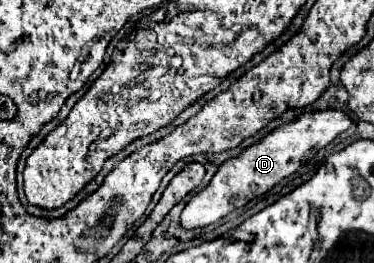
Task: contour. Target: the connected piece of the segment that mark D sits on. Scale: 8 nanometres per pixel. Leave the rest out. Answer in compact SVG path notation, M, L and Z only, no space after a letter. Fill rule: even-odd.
M323 109L313 113L301 113L297 119L283 123L281 127L273 129L265 137L261 137L257 143L243 149L241 155L227 159L217 173L213 175L211 183L197 193L187 207L181 213L181 225L185 229L197 229L211 225L225 217L235 207L243 207L249 203L253 193L265 193L271 187L275 187L281 179L289 177L291 173L299 171L299 167L313 159L313 155L329 145L339 133L347 131L351 127L353 119L339 109Z

